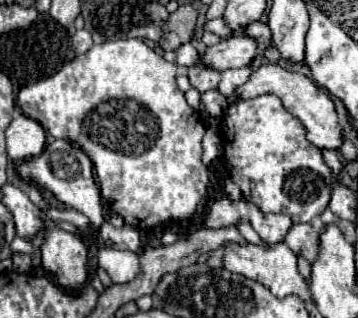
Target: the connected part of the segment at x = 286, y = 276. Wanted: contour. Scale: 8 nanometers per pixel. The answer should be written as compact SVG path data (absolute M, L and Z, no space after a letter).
M227 242L223 246L223 268L229 272L241 274L245 278L251 278L255 282L261 282L267 286L277 298L285 298L289 294L297 294L303 300L311 300L307 282L299 276L295 254L285 246L285 244L269 244L269 246L257 246L257 244L237 244L237 242Z

